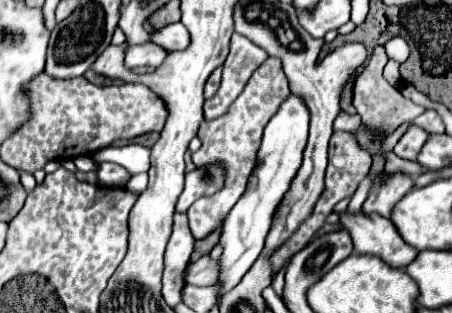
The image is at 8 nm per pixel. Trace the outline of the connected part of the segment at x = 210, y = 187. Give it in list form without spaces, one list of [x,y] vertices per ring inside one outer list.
[[[206,168],[206,170],[192,170],[186,174],[184,192],[178,198],[176,212],[188,212],[188,208],[202,196],[210,196],[222,188],[222,170],[220,168]]]

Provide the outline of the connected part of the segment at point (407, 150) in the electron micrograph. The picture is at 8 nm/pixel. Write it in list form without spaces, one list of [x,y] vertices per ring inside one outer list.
[[[412,124],[412,126],[406,130],[406,134],[398,140],[398,144],[394,146],[394,152],[396,152],[398,156],[406,158],[406,160],[416,160],[418,150],[420,150],[422,144],[426,142],[426,138],[428,138],[428,134],[426,134],[424,130],[420,130],[418,126]]]

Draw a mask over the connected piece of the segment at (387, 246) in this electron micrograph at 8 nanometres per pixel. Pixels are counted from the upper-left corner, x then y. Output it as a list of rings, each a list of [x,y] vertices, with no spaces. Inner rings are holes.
[[[340,214],[340,224],[352,234],[354,250],[358,254],[372,254],[382,258],[392,268],[406,268],[418,256],[410,244],[400,238],[394,222],[380,214]]]

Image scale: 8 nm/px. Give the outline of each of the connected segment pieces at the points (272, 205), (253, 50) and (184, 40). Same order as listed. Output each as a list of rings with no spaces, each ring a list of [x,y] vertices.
[[[292,94],[280,106],[276,116],[268,122],[260,150],[258,150],[256,168],[252,170],[252,174],[248,178],[248,188],[242,194],[242,198],[236,202],[236,206],[230,210],[226,222],[224,222],[224,230],[220,236],[220,242],[224,246],[224,252],[220,258],[220,262],[222,262],[220,280],[224,284],[222,292],[234,288],[240,282],[242,274],[246,274],[246,270],[250,270],[250,266],[262,252],[264,238],[272,226],[274,210],[282,202],[284,194],[290,188],[292,178],[296,176],[298,168],[302,166],[302,150],[306,146],[306,138],[308,138],[308,112],[306,112],[304,102]]]
[[[232,34],[230,42],[230,54],[224,62],[224,74],[222,84],[214,98],[204,102],[204,118],[214,120],[226,114],[226,110],[232,106],[234,98],[240,96],[246,82],[254,74],[254,70],[268,58],[266,50],[244,38],[242,34]]]
[[[182,22],[164,26],[162,30],[152,32],[152,36],[154,36],[154,44],[166,50],[186,50],[190,46],[190,34],[186,26],[182,26]]]

